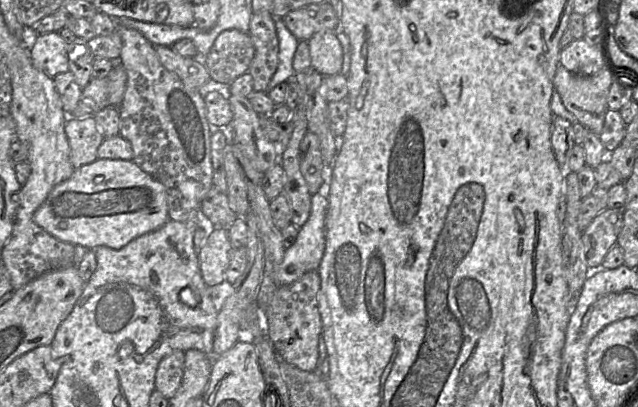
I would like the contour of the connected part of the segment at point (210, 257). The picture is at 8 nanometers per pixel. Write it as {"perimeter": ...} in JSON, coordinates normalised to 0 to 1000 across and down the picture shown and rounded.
{"perimeter":[[[337,560],[326,577],[323,597],[309,624],[317,683],[328,705],[354,690],[353,668],[364,614],[356,560]]]}

